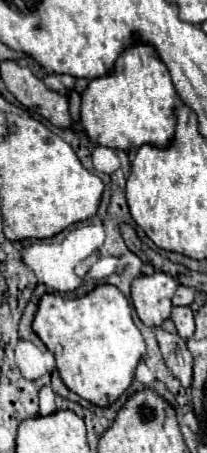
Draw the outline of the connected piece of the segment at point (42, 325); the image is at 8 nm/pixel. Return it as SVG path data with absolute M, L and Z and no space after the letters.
M98 285L94 291L86 293L84 297L66 297L58 293L46 293L40 299L38 313L32 323L34 333L42 339L42 343L52 351L58 363L58 373L64 385L80 395L82 399L90 401L98 407L110 407L134 381L134 373L138 363L146 355L146 343L140 329L132 321L132 311L126 297L114 285Z

